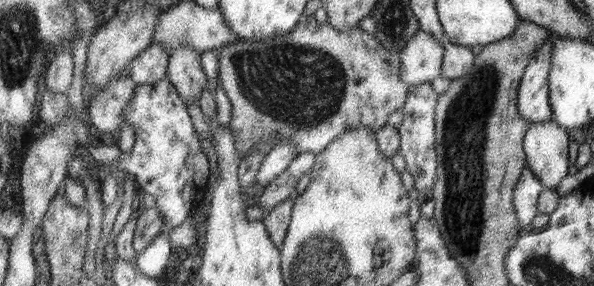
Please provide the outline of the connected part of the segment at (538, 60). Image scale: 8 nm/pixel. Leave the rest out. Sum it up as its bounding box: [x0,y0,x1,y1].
[518,34,557,124]

